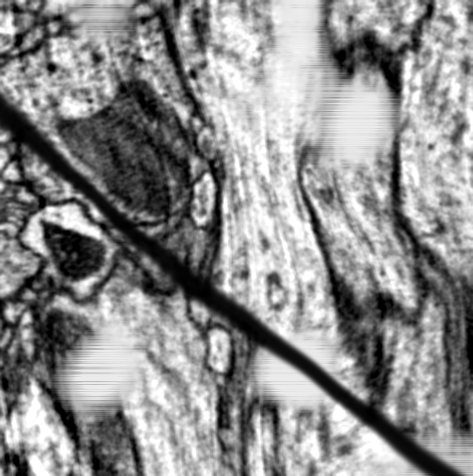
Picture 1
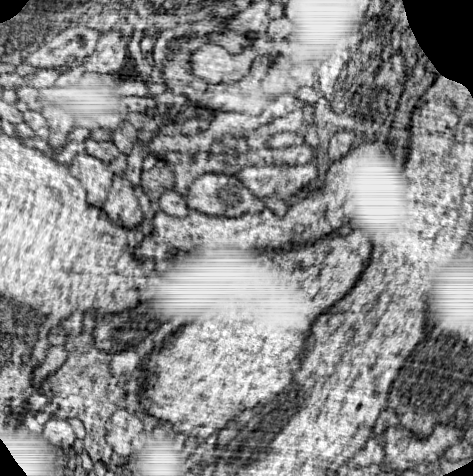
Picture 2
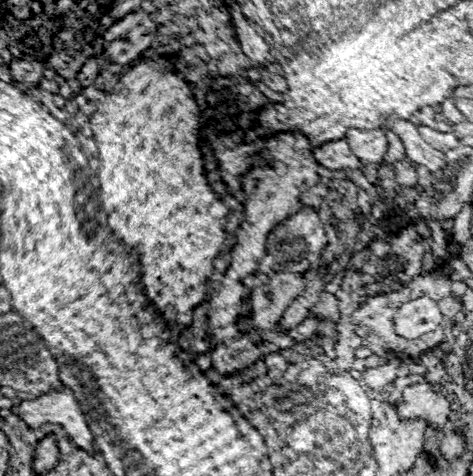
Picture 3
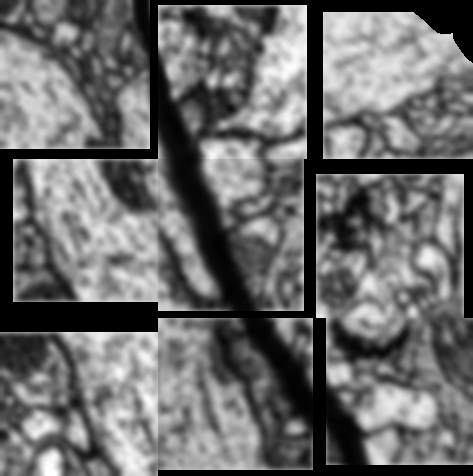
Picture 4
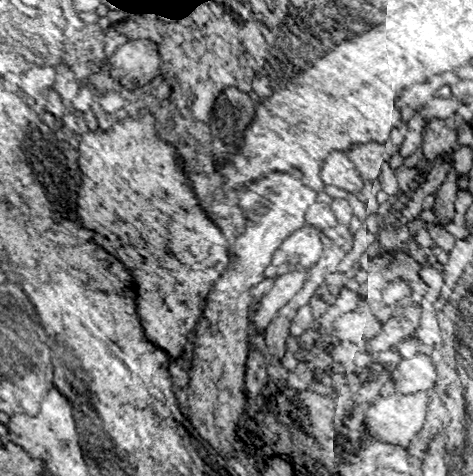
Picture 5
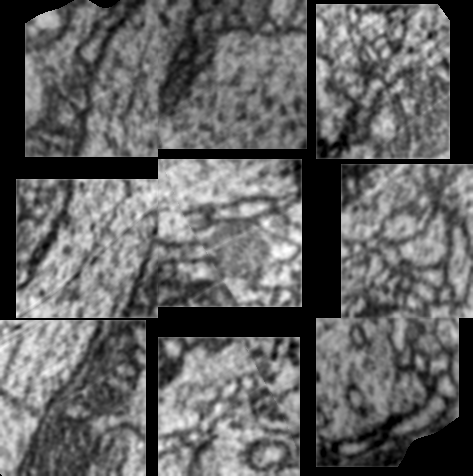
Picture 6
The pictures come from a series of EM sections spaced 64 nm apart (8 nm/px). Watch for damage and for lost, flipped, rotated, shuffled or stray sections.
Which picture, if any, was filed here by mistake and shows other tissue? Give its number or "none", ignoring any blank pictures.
1

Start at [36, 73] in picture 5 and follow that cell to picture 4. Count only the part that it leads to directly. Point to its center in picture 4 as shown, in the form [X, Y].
[65, 34]

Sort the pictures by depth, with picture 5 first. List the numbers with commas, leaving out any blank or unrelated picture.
5, 2, 3, 4, 6

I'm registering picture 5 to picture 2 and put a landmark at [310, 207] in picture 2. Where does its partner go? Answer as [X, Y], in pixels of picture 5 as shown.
[232, 319]

